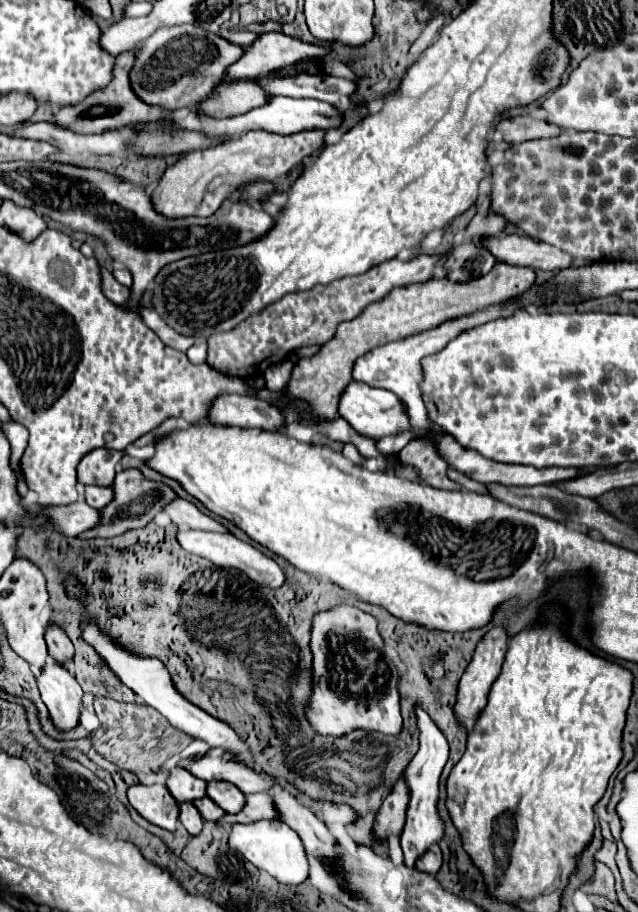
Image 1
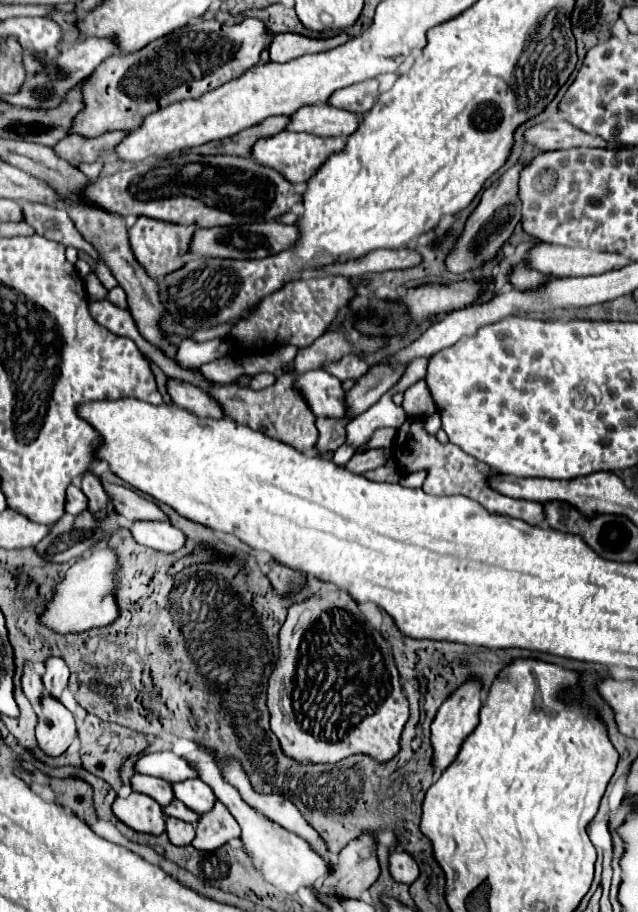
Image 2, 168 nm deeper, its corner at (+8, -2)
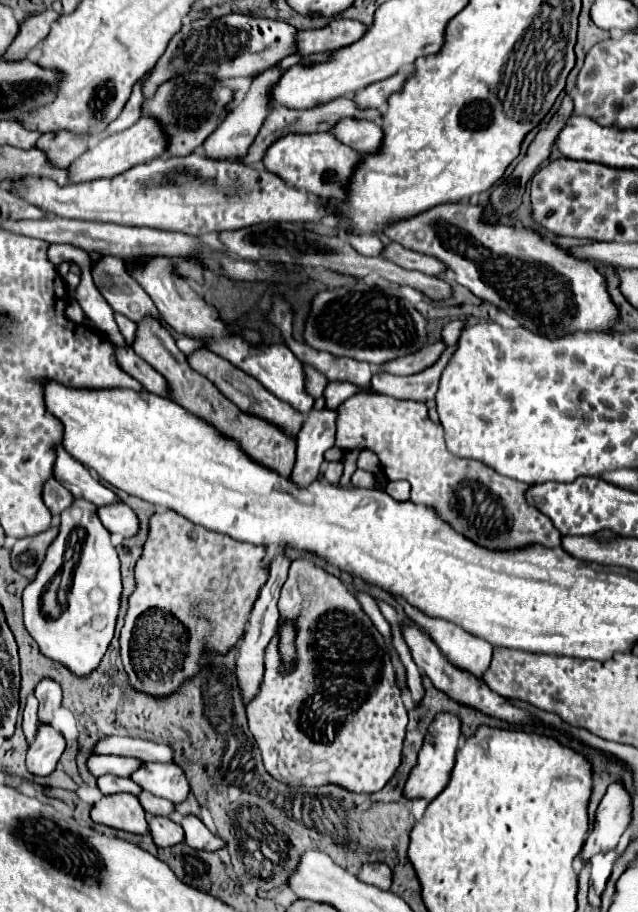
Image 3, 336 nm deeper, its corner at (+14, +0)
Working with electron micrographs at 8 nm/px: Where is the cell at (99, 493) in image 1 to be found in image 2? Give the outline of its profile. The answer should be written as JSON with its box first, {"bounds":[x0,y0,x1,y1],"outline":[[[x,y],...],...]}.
{"bounds":[66,484,88,514],"outline":[[[70,484],[68,492],[66,492],[66,512],[80,514],[86,508],[88,508],[88,498],[84,496],[84,492],[76,484]]]}

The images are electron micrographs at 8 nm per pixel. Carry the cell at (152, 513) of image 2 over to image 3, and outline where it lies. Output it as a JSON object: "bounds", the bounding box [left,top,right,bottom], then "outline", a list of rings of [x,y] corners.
{"bounds":[54,446,118,506],"outline":[[[56,446],[56,462],[54,462],[54,478],[70,490],[74,500],[86,498],[96,506],[108,506],[118,502],[118,496],[102,486],[78,460],[74,460],[62,446]]]}

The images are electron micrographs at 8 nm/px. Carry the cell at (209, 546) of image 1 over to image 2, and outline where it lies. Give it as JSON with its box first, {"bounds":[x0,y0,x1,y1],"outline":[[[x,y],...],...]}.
{"bounds":[132,522,186,554],"outline":[[[136,522],[132,534],[138,544],[150,546],[164,554],[174,554],[186,544],[186,534],[170,522]]]}

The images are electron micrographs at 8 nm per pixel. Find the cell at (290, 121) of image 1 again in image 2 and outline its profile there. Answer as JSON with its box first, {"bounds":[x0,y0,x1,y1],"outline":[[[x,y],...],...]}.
{"bounds":[288,104,358,136],"outline":[[[308,104],[288,118],[288,132],[308,132],[314,136],[350,136],[358,128],[352,112],[336,110],[328,104]]]}

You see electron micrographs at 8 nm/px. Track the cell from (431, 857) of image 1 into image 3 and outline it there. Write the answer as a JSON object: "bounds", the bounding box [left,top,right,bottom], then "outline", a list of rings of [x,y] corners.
{"bounds":[358,862,392,890],"outline":[[[376,862],[376,864],[364,864],[358,872],[358,876],[362,882],[366,884],[372,884],[372,886],[378,886],[380,890],[390,890],[390,884],[392,884],[392,872],[388,866]]]}

